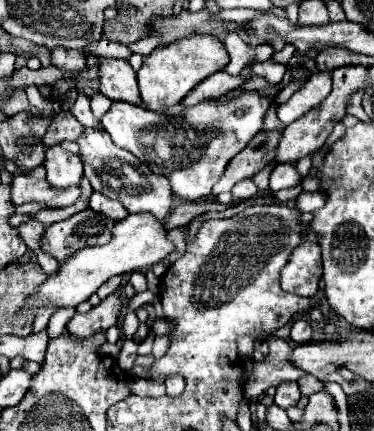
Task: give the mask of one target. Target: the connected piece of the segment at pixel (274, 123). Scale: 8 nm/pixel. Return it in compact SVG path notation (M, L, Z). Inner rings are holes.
M272 104L271 107L268 109L264 120L263 120L263 129L262 131L272 131L276 129L284 129L283 124L278 119L276 114L276 104Z

